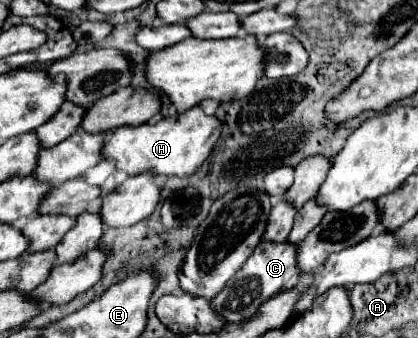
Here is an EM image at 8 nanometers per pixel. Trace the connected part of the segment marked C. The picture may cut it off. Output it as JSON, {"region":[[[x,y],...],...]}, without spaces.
{"region":[[[263,240],[255,248],[255,252],[249,256],[247,264],[241,266],[235,272],[235,276],[229,280],[229,284],[225,284],[225,288],[219,292],[219,296],[211,300],[213,308],[217,308],[217,312],[221,312],[227,318],[227,322],[245,320],[253,316],[265,300],[273,298],[275,294],[283,290],[293,288],[299,280],[299,274],[301,272],[297,268],[297,246],[295,244]]]}

